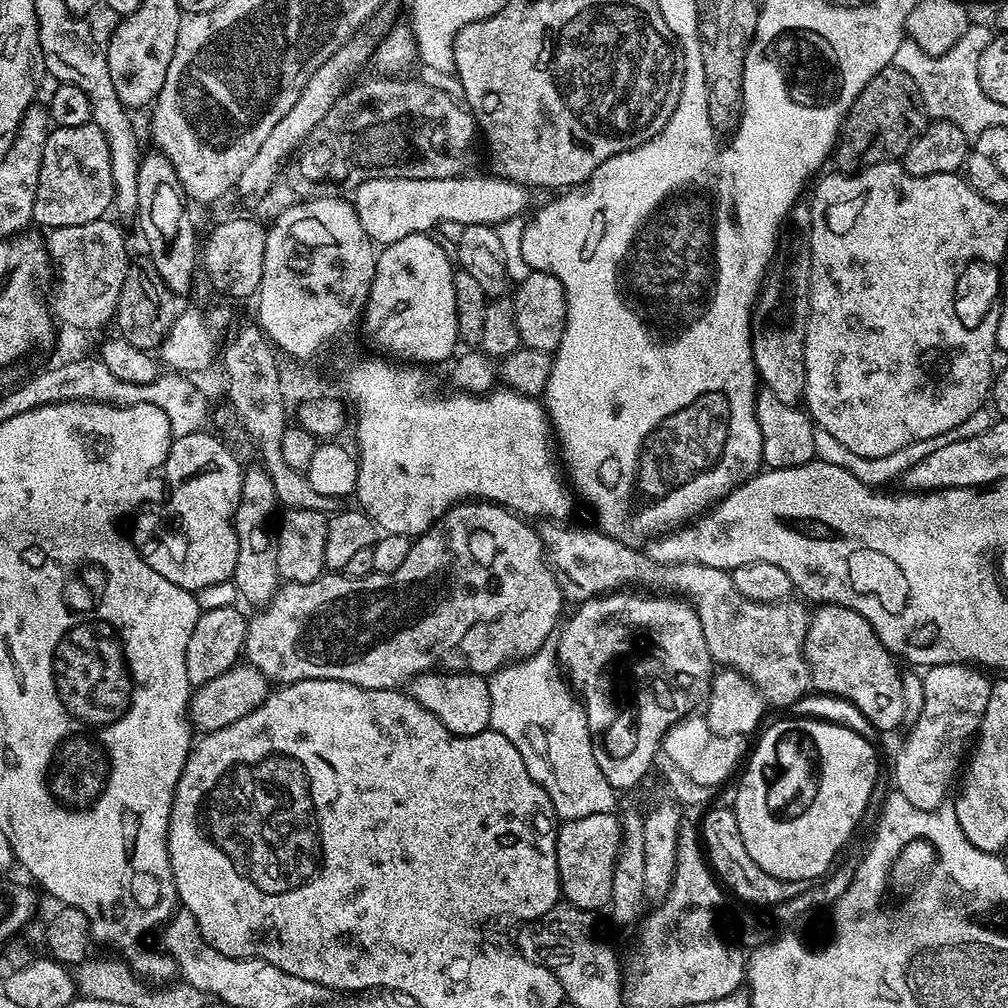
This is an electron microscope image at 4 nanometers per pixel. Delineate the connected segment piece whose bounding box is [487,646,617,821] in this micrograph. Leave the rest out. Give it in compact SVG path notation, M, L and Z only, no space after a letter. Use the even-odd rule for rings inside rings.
M543 646L530 656L525 656L513 663L505 664L487 677L490 690L490 728L500 732L522 754L522 762L526 762L526 770L530 778L546 794L550 794L550 802L554 806L557 817L561 821L586 818L586 814L602 814L615 809L617 793L606 782L606 774L598 770L598 762L594 758L594 746L590 726L586 718L584 705L566 683L565 677L558 669L558 657L551 647Z

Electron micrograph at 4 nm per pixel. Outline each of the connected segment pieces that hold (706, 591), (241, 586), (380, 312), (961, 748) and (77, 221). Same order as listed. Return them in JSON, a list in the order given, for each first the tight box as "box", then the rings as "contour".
[{"box":[538,522,810,708],"contour":[[[544,522],[544,525],[539,525],[538,528],[540,541],[544,543],[546,559],[556,574],[565,601],[593,600],[596,596],[603,596],[605,592],[615,592],[625,586],[644,586],[640,584],[649,584],[652,587],[649,589],[659,590],[664,594],[675,594],[695,608],[698,622],[702,622],[706,646],[717,665],[733,668],[738,674],[745,676],[771,707],[772,704],[776,708],[788,708],[791,704],[793,707],[806,696],[810,688],[810,677],[808,664],[804,661],[804,638],[810,612],[809,609],[803,608],[805,605],[799,599],[779,600],[776,604],[754,602],[738,594],[731,575],[725,569],[701,564],[659,564],[643,551],[618,542],[599,530],[587,532],[584,528],[567,528],[568,526],[564,522]]]},{"box":[231,466,282,606],"contour":[[[263,466],[243,469],[242,494],[236,511],[236,537],[238,538],[238,562],[234,566],[231,583],[255,606],[269,604],[282,581],[278,570],[278,546],[274,521],[277,519],[278,501],[274,494],[274,482]]]},{"box":[362,232,460,366],"contour":[[[422,232],[410,234],[377,255],[376,273],[362,317],[364,336],[372,350],[416,366],[451,361],[460,340],[454,306],[454,260],[449,249],[432,238]]]},{"box":[895,664,992,810],"contour":[[[935,664],[923,673],[923,705],[918,720],[907,729],[908,740],[900,744],[896,752],[896,785],[895,791],[901,792],[910,802],[910,806],[918,806],[918,810],[932,810],[940,807],[949,799],[948,787],[953,787],[962,761],[973,743],[980,723],[982,713],[986,711],[986,701],[990,699],[992,680],[984,677],[985,673],[979,667],[965,664]]]},{"box":[33,124,112,230],"contour":[[[96,124],[82,126],[53,127],[46,138],[46,150],[42,150],[42,170],[38,174],[38,194],[34,198],[33,221],[41,229],[51,230],[62,226],[82,226],[94,222],[105,215],[112,203],[112,167],[110,166],[110,146]]]}]

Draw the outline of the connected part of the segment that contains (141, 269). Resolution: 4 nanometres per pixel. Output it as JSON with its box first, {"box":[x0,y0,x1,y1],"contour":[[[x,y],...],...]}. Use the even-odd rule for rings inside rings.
{"box":[114,260,180,351],"contour":[[[148,260],[136,261],[128,267],[126,280],[122,284],[118,306],[114,317],[119,337],[144,351],[159,349],[180,313],[180,300],[165,284],[160,274]]]}

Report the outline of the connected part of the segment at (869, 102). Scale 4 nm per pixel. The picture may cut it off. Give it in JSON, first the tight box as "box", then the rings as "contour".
{"box":[834,66,929,174],"contour":[[[891,66],[884,68],[874,74],[870,82],[866,82],[862,94],[858,94],[844,118],[844,126],[834,149],[835,167],[851,174],[875,164],[899,161],[929,123],[924,111],[924,99],[910,74]]]}

